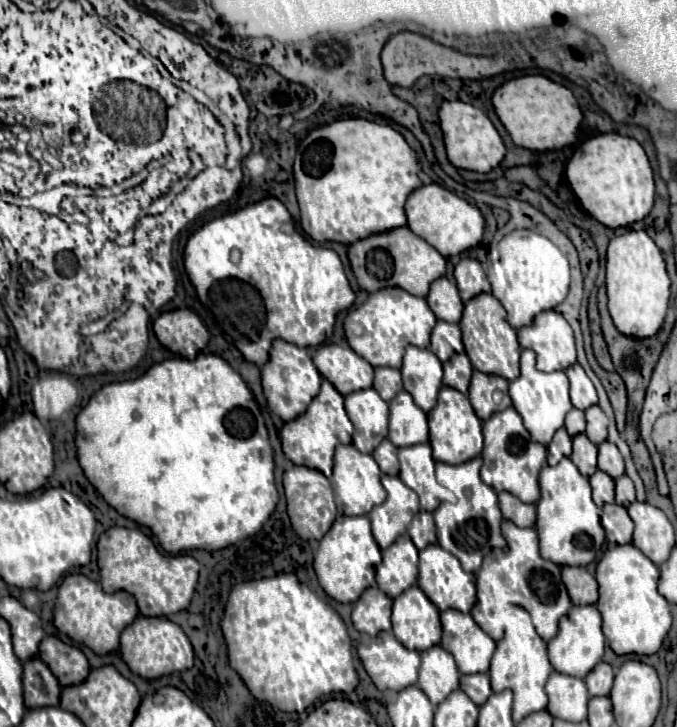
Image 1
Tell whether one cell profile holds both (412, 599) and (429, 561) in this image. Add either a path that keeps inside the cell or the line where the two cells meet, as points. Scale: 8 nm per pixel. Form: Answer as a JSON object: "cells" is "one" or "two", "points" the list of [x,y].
{"cells":"two","points":[[417,585],[420,589],[424,590],[426,597],[434,603],[439,612]]}

